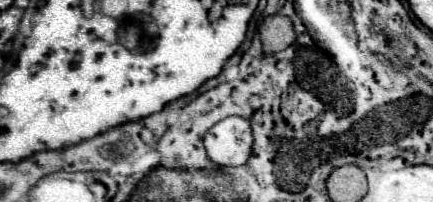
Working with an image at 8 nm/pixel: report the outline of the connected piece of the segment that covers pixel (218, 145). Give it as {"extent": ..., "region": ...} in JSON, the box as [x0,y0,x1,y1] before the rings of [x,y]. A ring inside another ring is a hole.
{"extent":[202,115,252,167],"region":[[[232,115],[210,127],[202,141],[212,163],[220,167],[240,167],[246,165],[252,153],[252,125],[248,119]]]}

